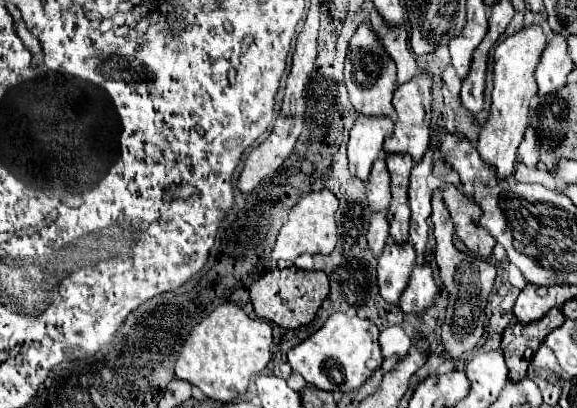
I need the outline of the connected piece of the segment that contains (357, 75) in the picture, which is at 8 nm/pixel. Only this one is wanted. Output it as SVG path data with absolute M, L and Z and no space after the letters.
M367 23L359 25L357 33L349 41L349 53L345 59L345 85L349 93L349 101L353 109L359 115L381 115L381 117L391 117L393 111L393 93L395 93L395 67L393 59L389 59L389 53L377 43L377 37L373 31L369 31Z

